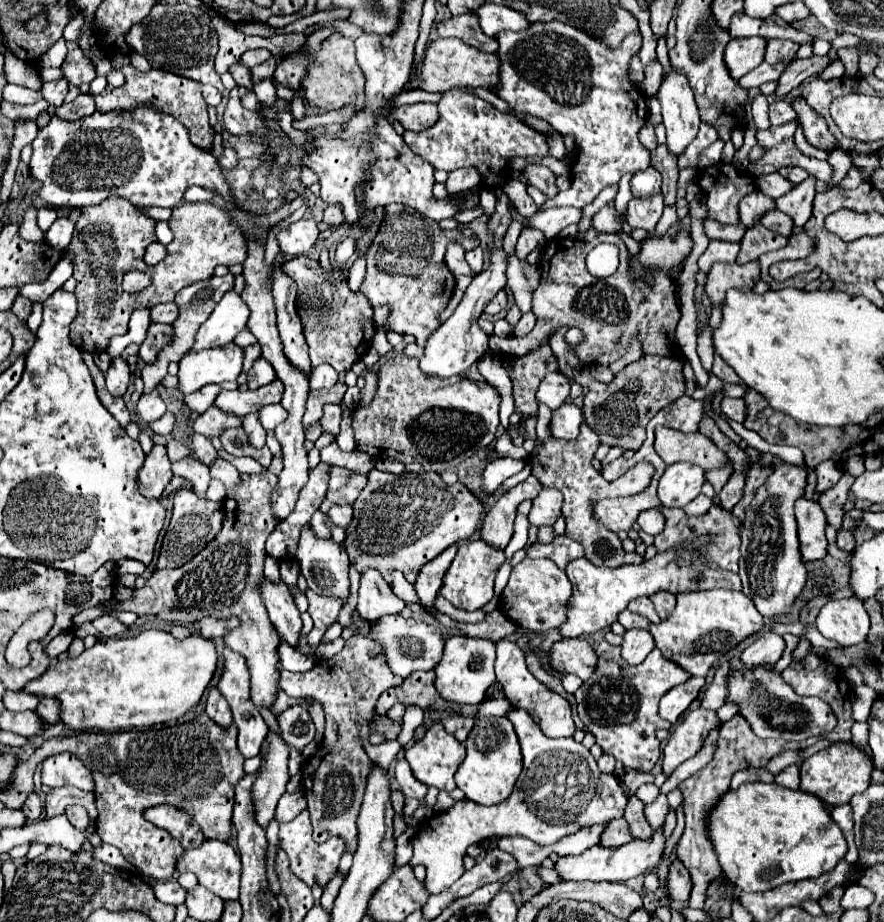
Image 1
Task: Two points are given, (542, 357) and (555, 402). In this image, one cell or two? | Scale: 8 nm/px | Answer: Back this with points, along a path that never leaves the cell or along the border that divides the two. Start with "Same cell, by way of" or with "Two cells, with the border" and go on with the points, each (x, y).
Two cells, with the border (539, 404), (536, 401), (535, 394), (538, 390), (538, 387), (540, 386), (540, 383), (542, 383), (546, 375), (549, 375), (550, 373), (559, 372)

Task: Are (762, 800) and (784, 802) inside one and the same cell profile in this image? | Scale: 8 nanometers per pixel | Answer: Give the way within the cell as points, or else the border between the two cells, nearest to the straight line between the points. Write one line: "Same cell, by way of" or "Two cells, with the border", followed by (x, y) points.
Same cell, by way of (773, 804)

